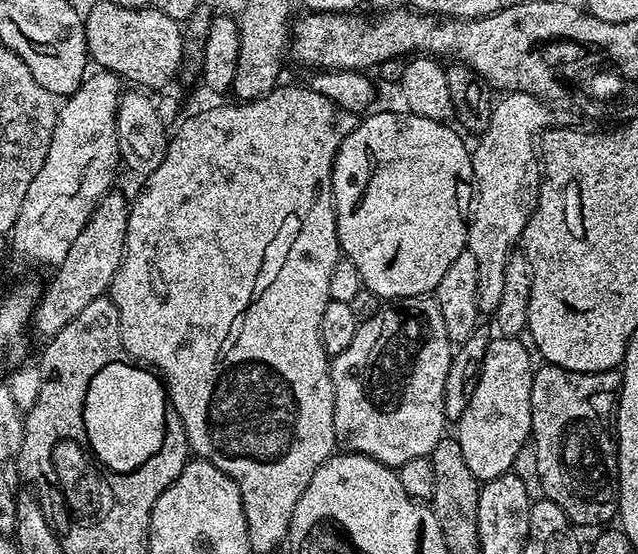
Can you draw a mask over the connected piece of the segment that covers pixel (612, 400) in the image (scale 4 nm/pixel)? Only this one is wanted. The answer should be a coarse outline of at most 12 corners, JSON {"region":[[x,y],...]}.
{"region":[[542,364],[538,486],[578,526],[618,513],[618,370]]}

